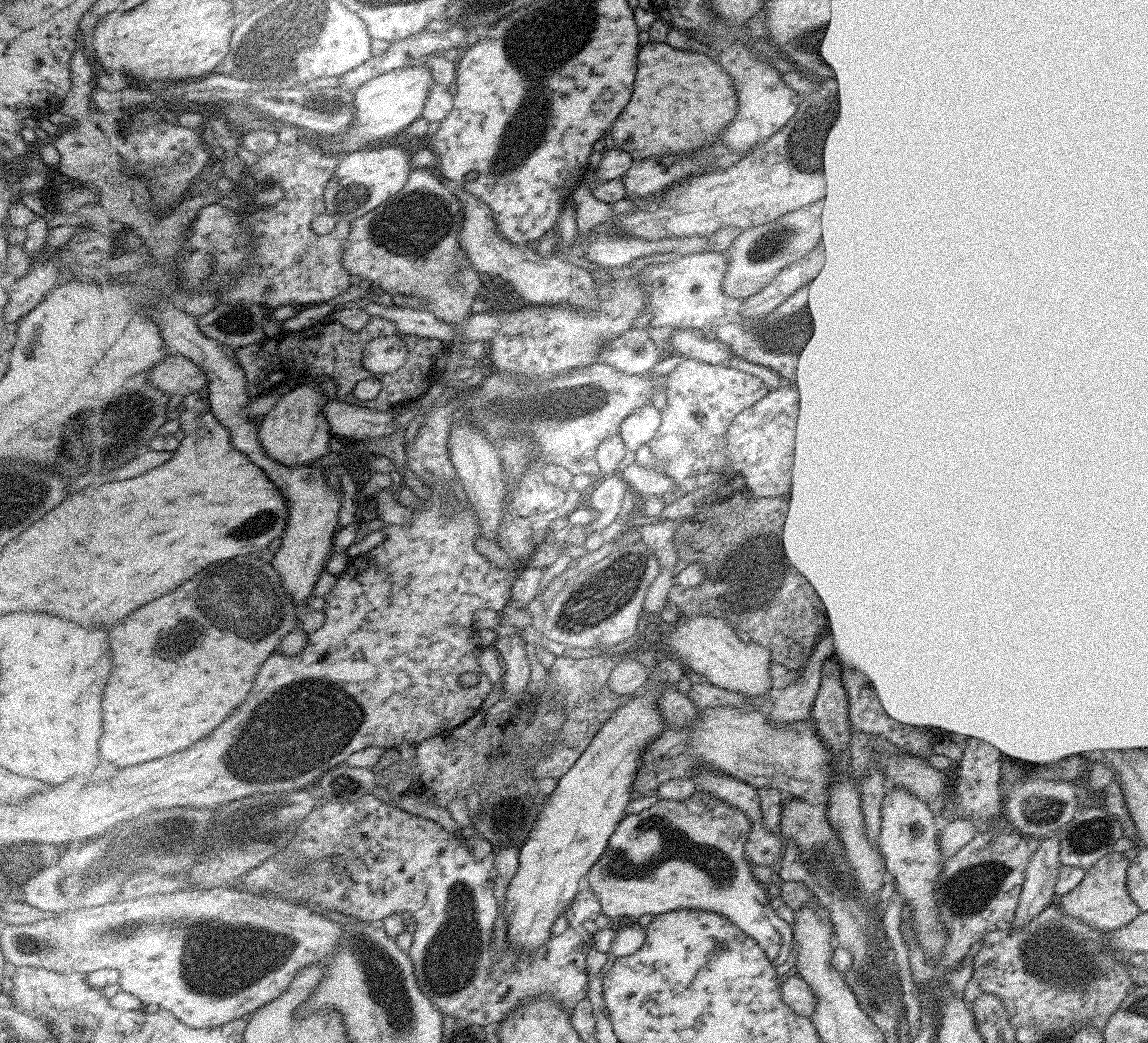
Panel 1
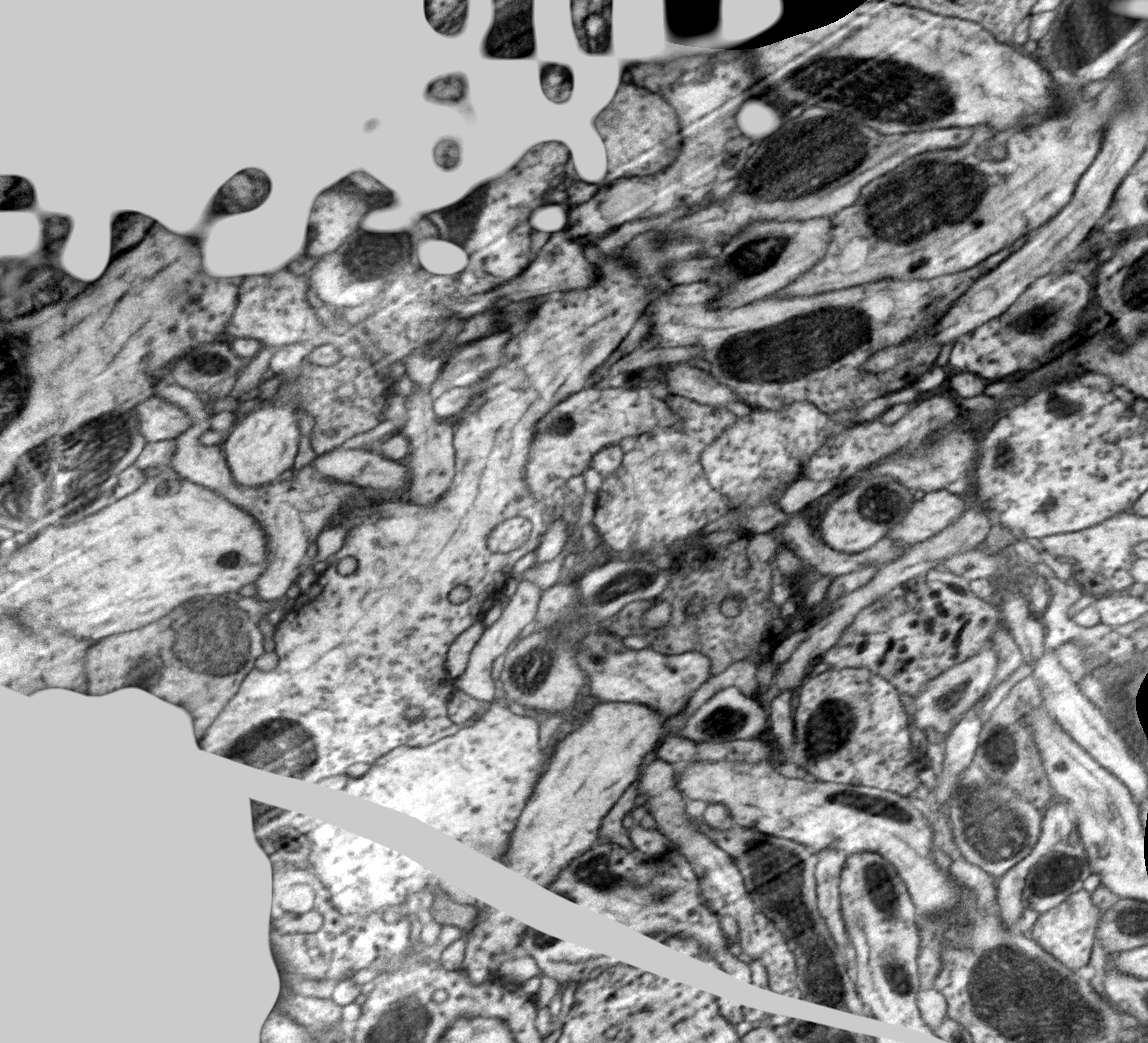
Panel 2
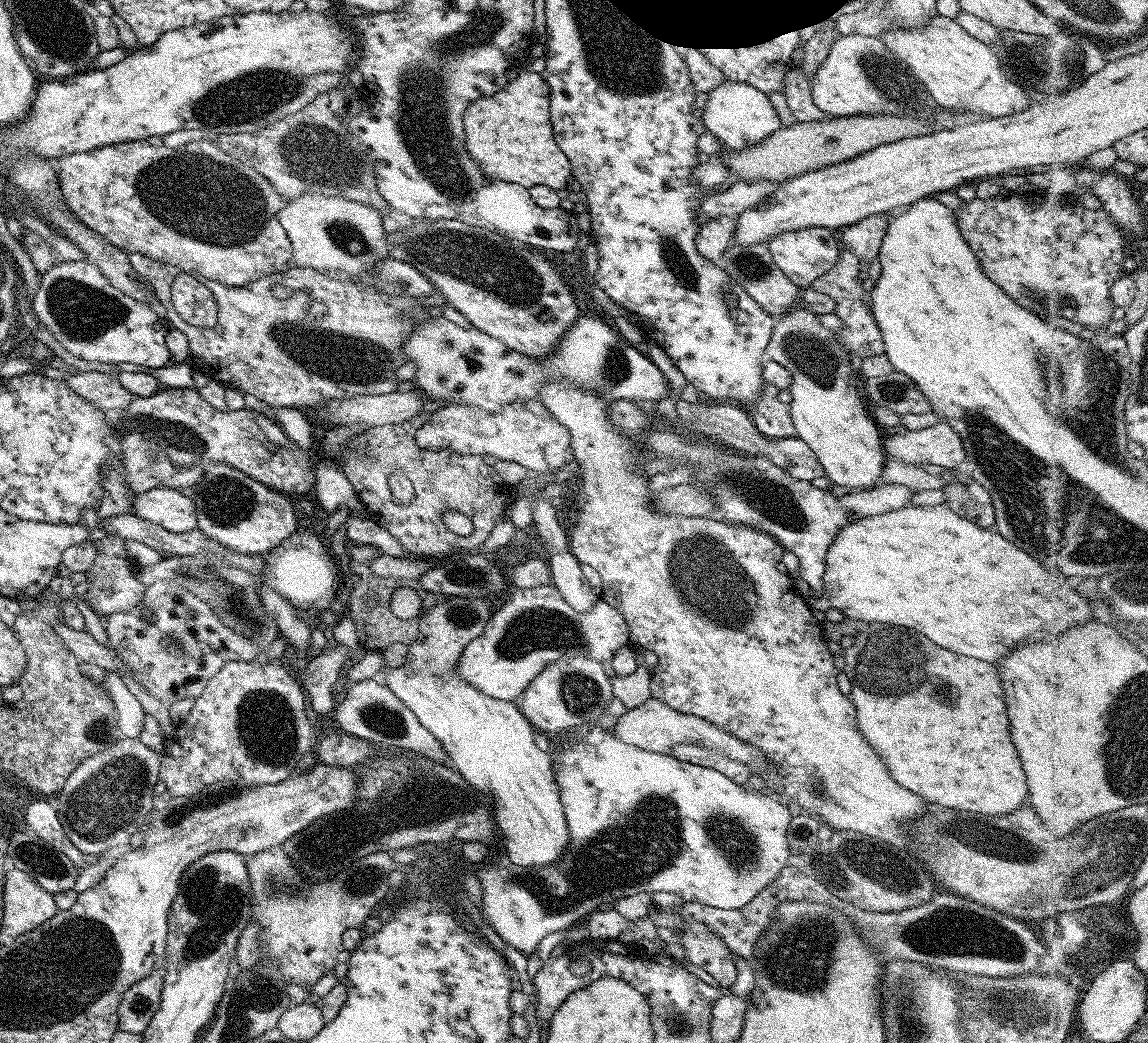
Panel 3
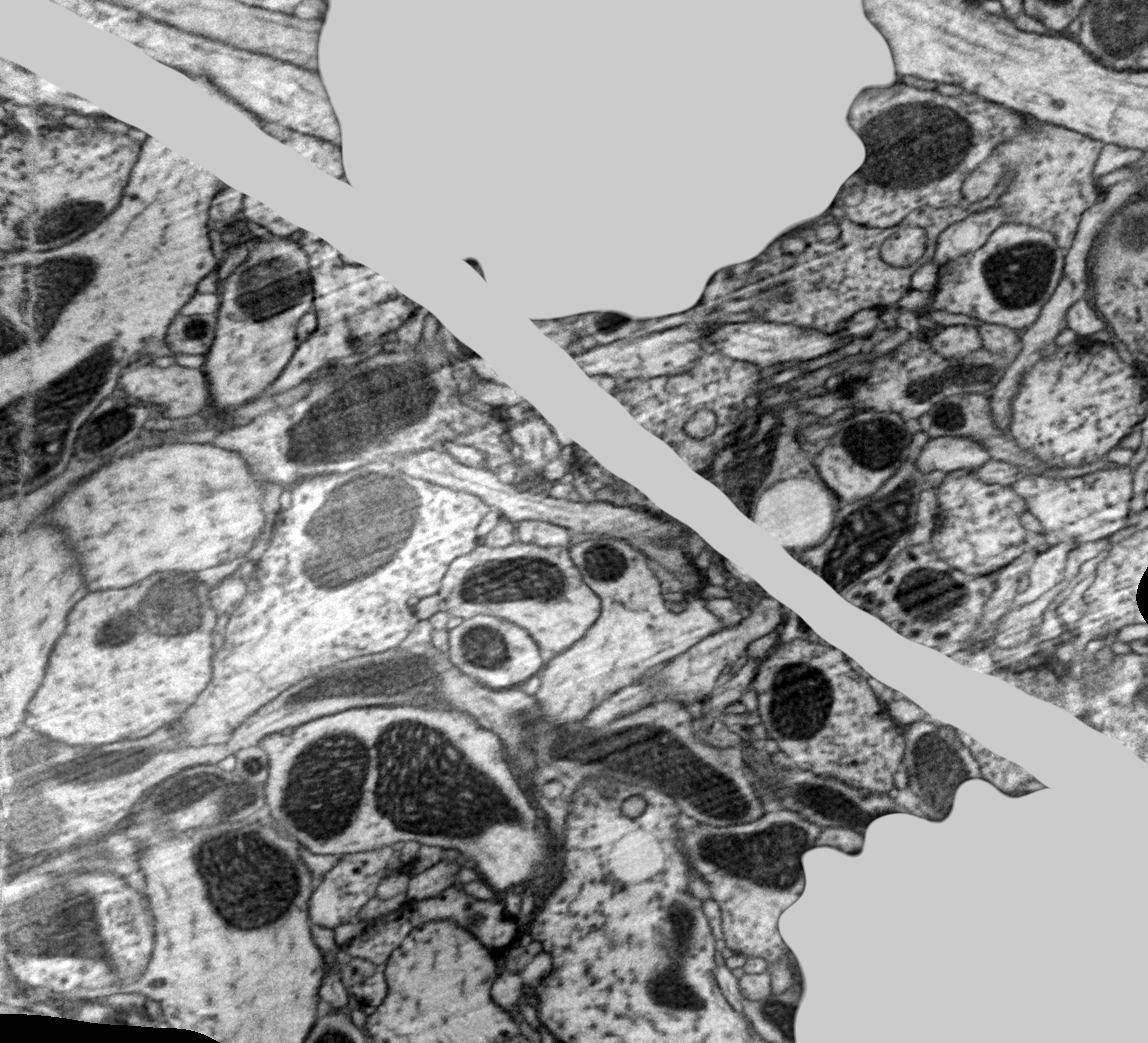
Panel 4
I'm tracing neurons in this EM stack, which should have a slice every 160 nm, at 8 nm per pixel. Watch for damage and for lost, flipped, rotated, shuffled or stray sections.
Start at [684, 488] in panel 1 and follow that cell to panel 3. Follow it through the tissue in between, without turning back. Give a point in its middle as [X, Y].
[440, 481]

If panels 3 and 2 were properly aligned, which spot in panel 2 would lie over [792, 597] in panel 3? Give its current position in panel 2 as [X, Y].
[313, 581]

